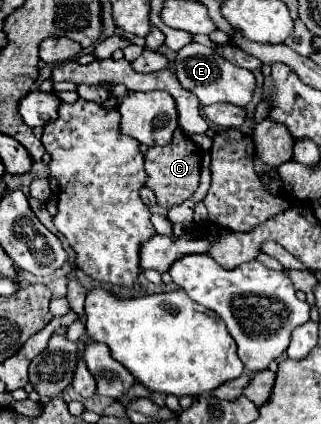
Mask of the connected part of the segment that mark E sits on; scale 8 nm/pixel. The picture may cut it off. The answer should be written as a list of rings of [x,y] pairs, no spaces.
[[[188,44],[182,50],[178,50],[174,60],[174,70],[180,80],[180,84],[194,92],[200,100],[200,104],[216,104],[216,102],[228,102],[234,106],[246,106],[252,98],[256,80],[254,74],[246,68],[234,66],[228,60],[220,58],[212,48],[206,48],[202,44]]]

